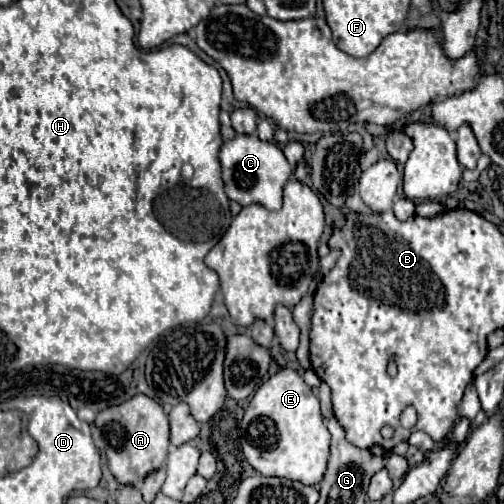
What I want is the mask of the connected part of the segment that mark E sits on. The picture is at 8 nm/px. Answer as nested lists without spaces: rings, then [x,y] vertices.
[[[282,369],[260,385],[260,389],[254,393],[244,413],[240,431],[242,431],[240,435],[242,453],[258,473],[268,477],[284,477],[290,481],[300,481],[304,485],[318,485],[322,481],[330,455],[330,431],[322,421],[318,397],[312,393],[312,389],[304,383],[302,375],[298,375],[296,371]]]

